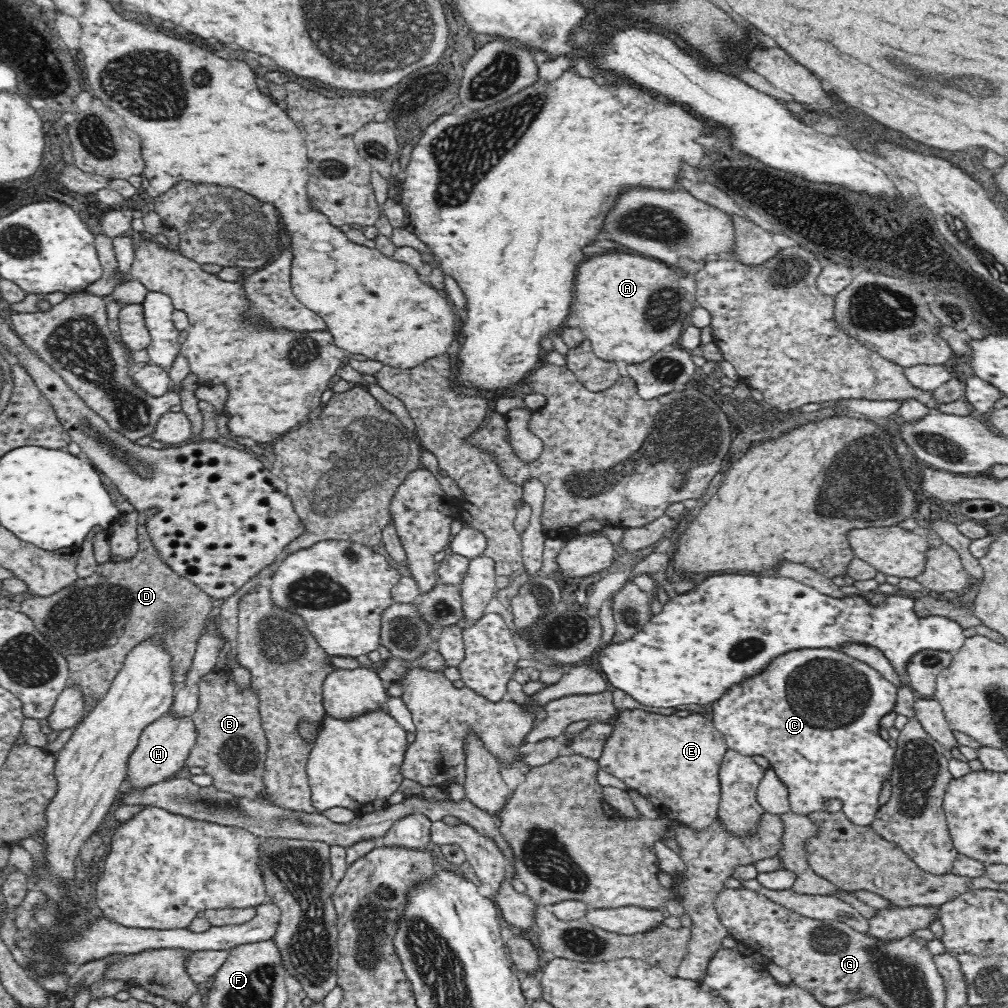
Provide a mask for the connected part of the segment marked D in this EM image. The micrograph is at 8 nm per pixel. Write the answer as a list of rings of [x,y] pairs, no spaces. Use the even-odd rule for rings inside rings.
[[[145,525],[137,528],[139,544],[136,556],[129,561],[112,561],[99,564],[86,578],[75,577],[72,584],[50,596],[28,597],[20,604],[20,612],[26,613],[46,641],[68,662],[69,682],[78,687],[86,702],[98,702],[105,698],[111,683],[124,667],[129,653],[141,643],[163,634],[165,650],[173,656],[171,673],[174,686],[182,688],[188,681],[188,672],[195,656],[197,640],[205,628],[205,621],[212,610],[212,599],[192,582],[178,576],[166,566],[152,546]]]

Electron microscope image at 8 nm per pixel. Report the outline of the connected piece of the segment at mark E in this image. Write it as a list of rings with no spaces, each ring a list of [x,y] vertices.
[[[622,709],[610,721],[613,733],[597,761],[602,772],[622,780],[675,822],[702,830],[718,817],[718,772],[729,748],[710,719],[695,712],[682,717]]]

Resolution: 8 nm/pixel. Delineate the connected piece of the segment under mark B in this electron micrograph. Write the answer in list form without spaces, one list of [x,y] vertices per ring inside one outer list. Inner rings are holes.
[[[211,668],[198,680],[199,703],[196,712],[191,716],[195,726],[196,740],[186,756],[184,769],[202,768],[204,774],[211,776],[211,785],[218,790],[228,791],[238,797],[258,798],[265,790],[263,781],[266,772],[268,753],[268,739],[262,726],[259,711],[259,694],[252,691],[252,684],[248,688],[241,688],[234,679],[231,670]]]

